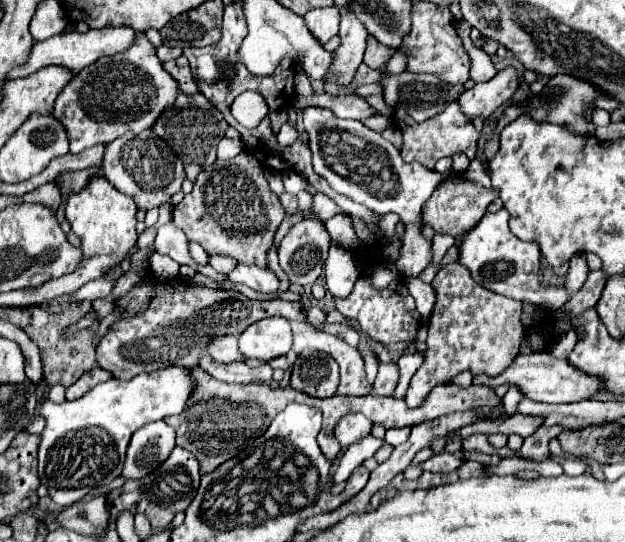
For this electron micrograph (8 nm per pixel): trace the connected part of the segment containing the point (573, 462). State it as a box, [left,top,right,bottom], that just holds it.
[561,457,587,476]

